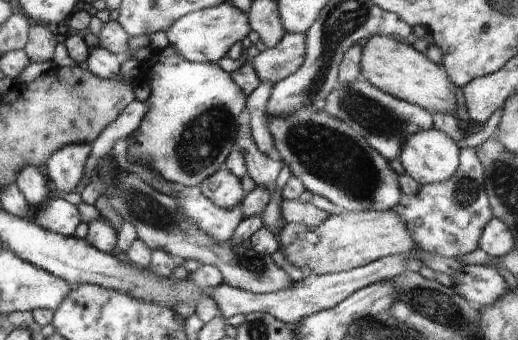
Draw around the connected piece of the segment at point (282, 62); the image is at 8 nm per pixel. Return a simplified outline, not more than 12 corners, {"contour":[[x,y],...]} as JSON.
{"contour":[[287,33],[252,59],[260,82],[276,84],[306,59],[306,33]]}

